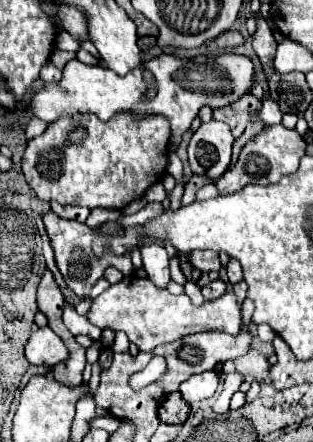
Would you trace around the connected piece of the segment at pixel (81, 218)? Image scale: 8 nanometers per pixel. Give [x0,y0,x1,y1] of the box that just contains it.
[52,202,90,222]

